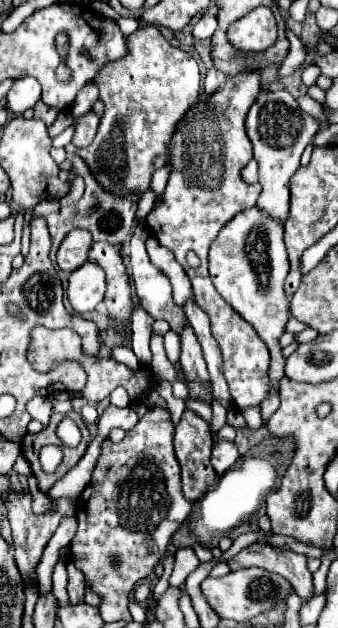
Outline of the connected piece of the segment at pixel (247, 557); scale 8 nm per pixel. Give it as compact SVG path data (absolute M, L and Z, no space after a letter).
M256 542L244 548L240 554L236 554L232 562L228 562L228 566L232 570L260 566L260 568L266 568L268 572L278 572L282 578L286 578L296 588L296 594L304 600L304 604L312 598L312 592L314 592L312 574L306 568L306 558L302 554L278 550L274 546Z

